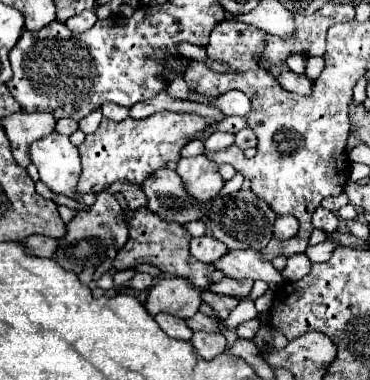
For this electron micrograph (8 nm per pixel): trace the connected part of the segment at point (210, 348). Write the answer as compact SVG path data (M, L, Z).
M197 331L197 333L193 335L191 343L193 343L193 347L197 349L197 353L199 353L203 359L207 359L207 361L209 361L209 359L215 359L217 355L221 355L221 353L225 351L225 347L227 347L225 337L223 337L221 333L209 335L209 333Z

